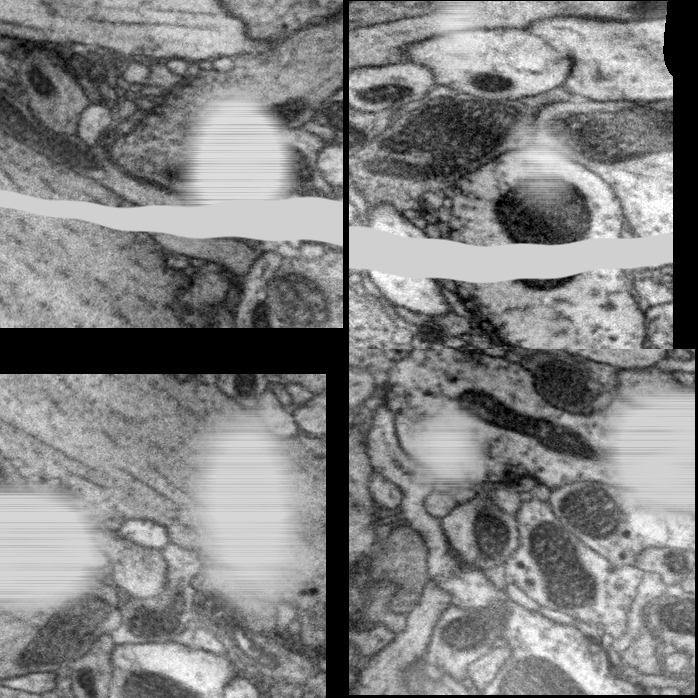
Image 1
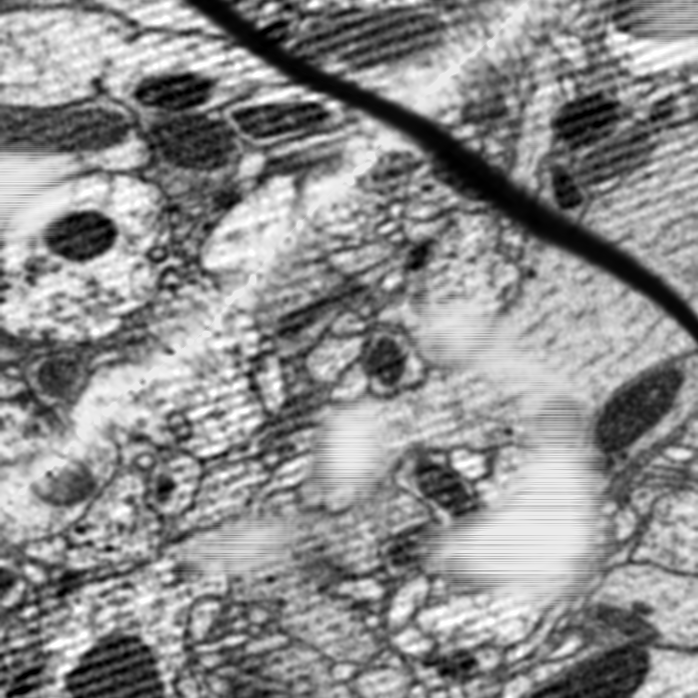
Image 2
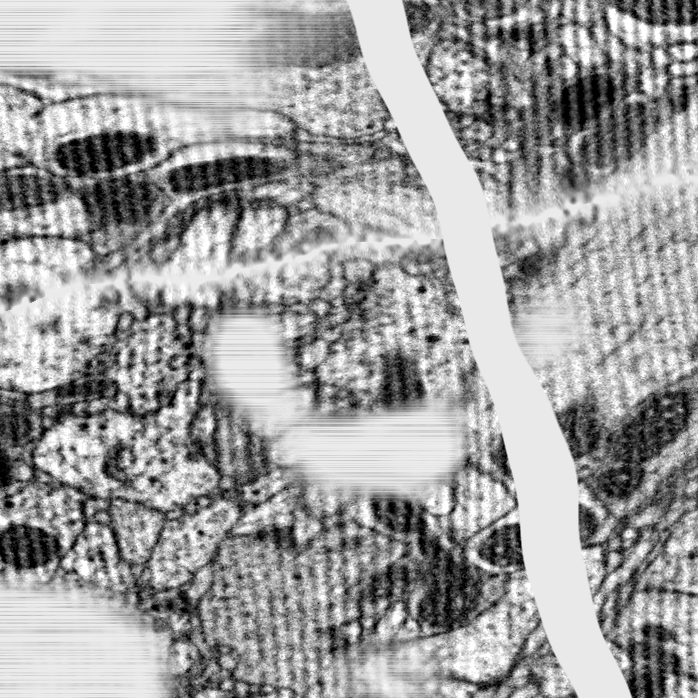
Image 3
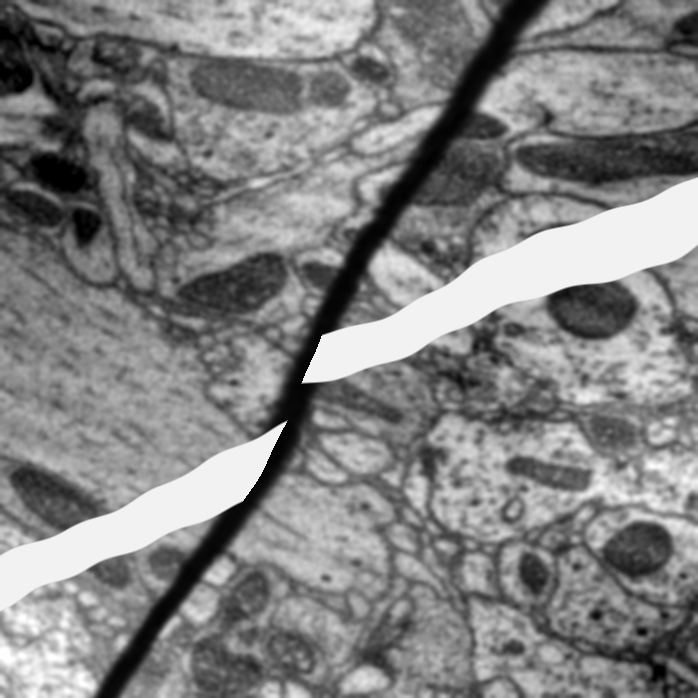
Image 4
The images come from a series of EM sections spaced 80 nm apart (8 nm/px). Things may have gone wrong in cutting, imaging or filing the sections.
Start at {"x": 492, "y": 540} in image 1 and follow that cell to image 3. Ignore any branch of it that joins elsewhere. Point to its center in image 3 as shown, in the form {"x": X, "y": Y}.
{"x": 136, "y": 527}

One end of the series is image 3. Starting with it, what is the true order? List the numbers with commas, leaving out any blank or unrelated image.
3, 2, 4, 1

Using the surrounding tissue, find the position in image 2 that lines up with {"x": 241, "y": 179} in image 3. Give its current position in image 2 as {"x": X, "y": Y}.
{"x": 318, "y": 125}

